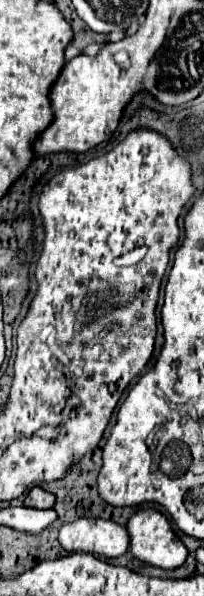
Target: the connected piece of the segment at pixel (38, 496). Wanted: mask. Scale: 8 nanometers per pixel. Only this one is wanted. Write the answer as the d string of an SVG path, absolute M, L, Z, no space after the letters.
M34 486L34 488L28 492L28 496L26 496L26 500L24 500L24 506L44 510L44 508L52 508L52 506L54 506L54 500L56 500L56 498L54 498L52 492L46 492L46 490L42 490L40 486Z

